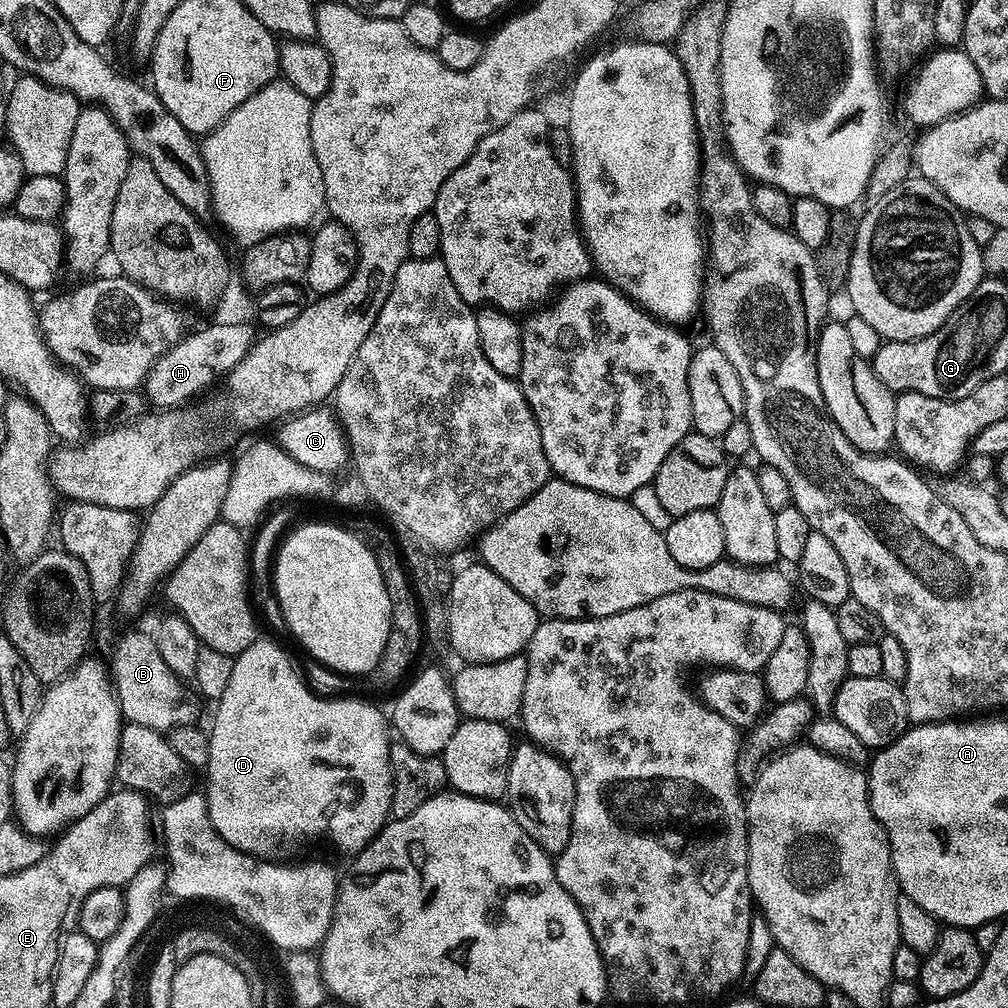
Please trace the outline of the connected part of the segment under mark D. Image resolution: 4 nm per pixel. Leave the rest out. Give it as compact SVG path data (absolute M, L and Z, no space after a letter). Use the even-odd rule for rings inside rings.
M258 638L233 659L226 694L222 694L222 698L215 701L214 708L216 708L216 717L213 718L212 728L210 727L208 732L210 742L210 762L206 769L208 817L214 830L218 830L218 834L230 846L234 846L247 856L273 862L284 862L289 858L296 858L294 856L303 850L307 840L329 840L334 847L341 848L349 854L355 854L362 851L388 823L392 814L392 771L388 753L390 728L386 723L385 713L383 716L374 705L367 704L364 700L323 700L322 697L315 696L300 681L300 676L292 669L287 654L274 641Z

